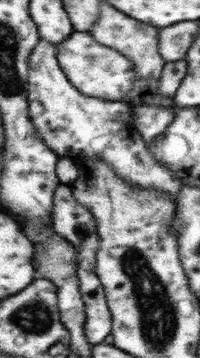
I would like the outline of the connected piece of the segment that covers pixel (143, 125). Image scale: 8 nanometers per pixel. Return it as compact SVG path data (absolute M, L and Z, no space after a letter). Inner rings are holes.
M150 104L132 107L133 124L146 143L162 137L174 120L176 108L160 108Z

